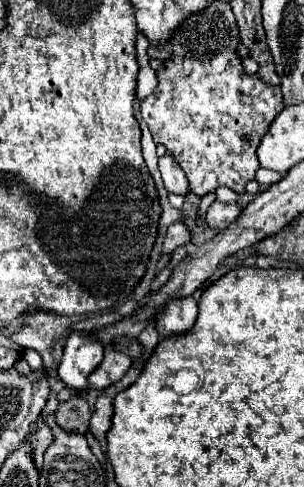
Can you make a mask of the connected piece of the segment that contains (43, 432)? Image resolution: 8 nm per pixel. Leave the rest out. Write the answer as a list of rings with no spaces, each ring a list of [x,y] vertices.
[[[39,422],[37,430],[35,430],[35,436],[31,438],[31,444],[33,444],[35,464],[37,464],[37,468],[41,468],[41,464],[43,464],[43,452],[51,444],[51,430],[43,422]]]

